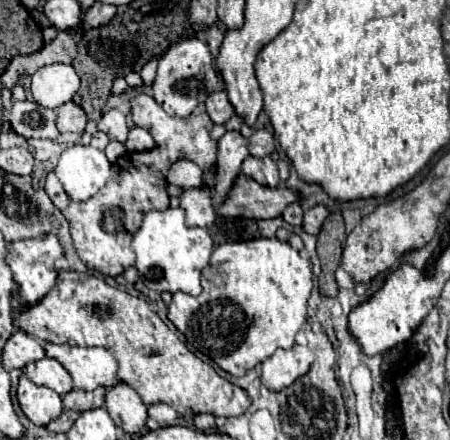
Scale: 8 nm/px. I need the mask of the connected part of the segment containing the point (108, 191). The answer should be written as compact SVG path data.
M138 94L130 104L134 124L146 128L152 134L156 146L146 152L126 152L122 158L118 158L112 166L112 178L102 194L92 196L86 202L72 202L62 190L58 176L53 171L46 176L46 194L70 222L70 234L74 238L74 248L78 256L92 270L98 270L106 276L118 276L126 268L134 266L132 238L142 224L142 216L152 210L168 208L170 198L164 190L164 172L168 172L170 164L174 164L176 160L192 160L202 170L216 164L216 142L210 138L210 130L214 124L206 114L204 104L198 104L198 108L186 118L168 116L156 104L156 100L146 94Z

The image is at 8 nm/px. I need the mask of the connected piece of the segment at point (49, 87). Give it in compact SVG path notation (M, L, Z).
M50 64L32 74L32 98L44 108L58 108L72 100L80 78L72 66Z

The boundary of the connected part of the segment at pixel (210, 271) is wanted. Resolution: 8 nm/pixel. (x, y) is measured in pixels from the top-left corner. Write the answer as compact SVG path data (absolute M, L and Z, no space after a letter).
M252 238L244 242L226 242L214 248L210 264L202 270L202 294L190 296L176 292L168 306L168 320L186 336L186 342L214 360L232 376L244 376L256 364L274 354L276 348L292 348L294 336L308 320L308 298L312 294L312 264L296 248L278 238Z

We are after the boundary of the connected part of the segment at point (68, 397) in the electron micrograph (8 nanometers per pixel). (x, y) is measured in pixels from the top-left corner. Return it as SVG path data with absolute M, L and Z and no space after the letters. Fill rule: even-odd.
M96 388L92 392L84 392L84 390L72 390L68 394L62 396L62 404L64 410L78 410L78 412L86 412L90 408L100 408L104 406L104 396L106 396L106 388Z

